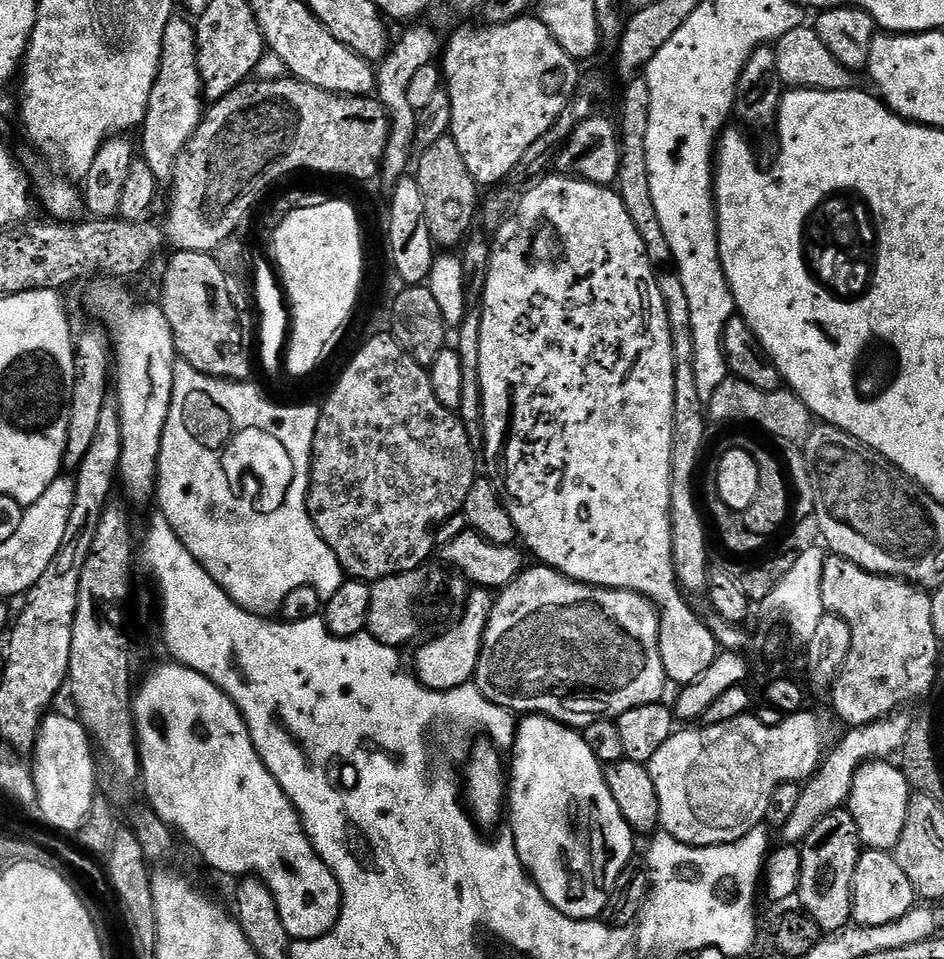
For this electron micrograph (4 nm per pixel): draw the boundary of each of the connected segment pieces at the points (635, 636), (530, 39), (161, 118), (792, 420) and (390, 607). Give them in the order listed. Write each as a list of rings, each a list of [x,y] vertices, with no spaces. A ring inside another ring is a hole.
[[[547,566],[525,567],[524,571],[512,583],[499,589],[488,614],[488,625],[484,631],[484,649],[480,651],[480,661],[476,667],[474,683],[486,699],[501,704],[513,714],[539,714],[584,730],[597,720],[612,720],[634,710],[643,704],[658,704],[665,699],[664,663],[660,653],[660,614],[655,604],[647,600],[641,592],[627,592],[625,588],[595,588],[593,584],[579,584],[561,572]]]
[[[525,14],[505,24],[498,24],[488,28],[489,32],[483,32],[480,28],[460,28],[452,37],[447,37],[446,47],[442,52],[442,80],[452,99],[452,130],[451,137],[462,154],[462,162],[466,162],[466,170],[476,179],[477,185],[496,186],[509,179],[508,175],[515,170],[527,157],[530,146],[544,139],[547,132],[551,132],[554,122],[564,112],[564,107],[572,100],[573,94],[582,79],[582,72],[579,72],[577,61],[562,50],[560,43],[552,37],[550,30],[535,15]]]
[[[180,14],[173,15],[166,26],[160,73],[148,103],[148,117],[144,119],[142,125],[142,133],[144,132],[142,158],[158,178],[173,175],[176,160],[204,120],[205,81],[200,77],[197,49],[196,24]]]
[[[729,375],[728,379],[722,382],[722,386],[718,386],[718,390],[714,390],[714,394],[707,401],[706,412],[713,421],[721,420],[724,424],[736,424],[739,420],[757,424],[762,431],[769,432],[780,440],[797,443],[796,445],[807,440],[809,432],[814,427],[812,411],[801,402],[795,392],[758,390],[758,386],[750,386],[750,382],[739,380],[733,375]]]
[[[448,566],[415,568],[387,576],[371,585],[367,635],[400,650],[403,644],[431,640],[459,621],[470,595],[469,581]]]

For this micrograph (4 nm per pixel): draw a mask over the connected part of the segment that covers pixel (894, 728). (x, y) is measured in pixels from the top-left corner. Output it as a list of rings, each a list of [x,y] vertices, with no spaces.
[[[895,713],[885,721],[876,720],[874,723],[851,727],[848,730],[849,733],[841,740],[839,746],[827,753],[819,771],[801,789],[797,809],[780,830],[785,843],[800,844],[802,840],[807,841],[822,818],[839,811],[847,803],[853,790],[854,778],[861,765],[874,760],[888,760],[892,755],[899,755],[903,751],[914,727],[913,720],[911,721],[905,714]]]

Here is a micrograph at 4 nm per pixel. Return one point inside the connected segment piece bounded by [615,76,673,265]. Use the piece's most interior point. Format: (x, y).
(632, 182)

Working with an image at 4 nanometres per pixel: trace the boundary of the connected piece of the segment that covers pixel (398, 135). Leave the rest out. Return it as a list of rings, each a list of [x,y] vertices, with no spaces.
[[[408,26],[404,32],[404,37],[400,41],[391,45],[390,51],[383,60],[379,61],[378,71],[376,73],[376,88],[375,93],[378,95],[378,99],[383,104],[384,109],[388,112],[388,115],[394,125],[392,134],[388,138],[388,149],[384,155],[384,163],[382,165],[383,179],[388,179],[388,182],[395,182],[400,179],[409,171],[408,159],[412,156],[412,148],[414,149],[414,141],[416,139],[416,114],[417,109],[414,106],[410,106],[410,82],[414,79],[414,74],[418,74],[418,70],[422,70],[422,66],[433,63],[441,55],[442,52],[442,36],[435,32],[432,28],[412,28],[416,26]]]

